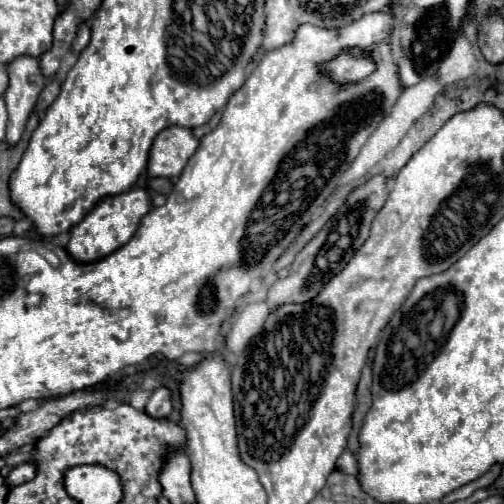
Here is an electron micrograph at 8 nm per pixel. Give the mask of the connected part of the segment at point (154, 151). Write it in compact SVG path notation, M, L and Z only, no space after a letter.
M169 126L161 130L149 150L147 174L165 178L179 176L197 148L199 140L191 134L191 130L181 126Z

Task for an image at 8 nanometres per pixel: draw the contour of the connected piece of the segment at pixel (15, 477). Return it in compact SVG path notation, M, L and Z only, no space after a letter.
M27 462L27 464L21 464L17 468L13 468L9 472L9 476L5 478L7 486L17 486L17 484L25 484L29 480L33 480L33 476L37 474L37 466L33 462Z

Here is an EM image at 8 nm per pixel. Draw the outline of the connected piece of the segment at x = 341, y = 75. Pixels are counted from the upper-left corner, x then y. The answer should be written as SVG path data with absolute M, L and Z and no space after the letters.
M349 48L343 50L339 56L319 64L319 68L323 74L329 74L331 82L343 86L365 80L369 74L375 72L377 62L371 60L371 56L361 48Z

